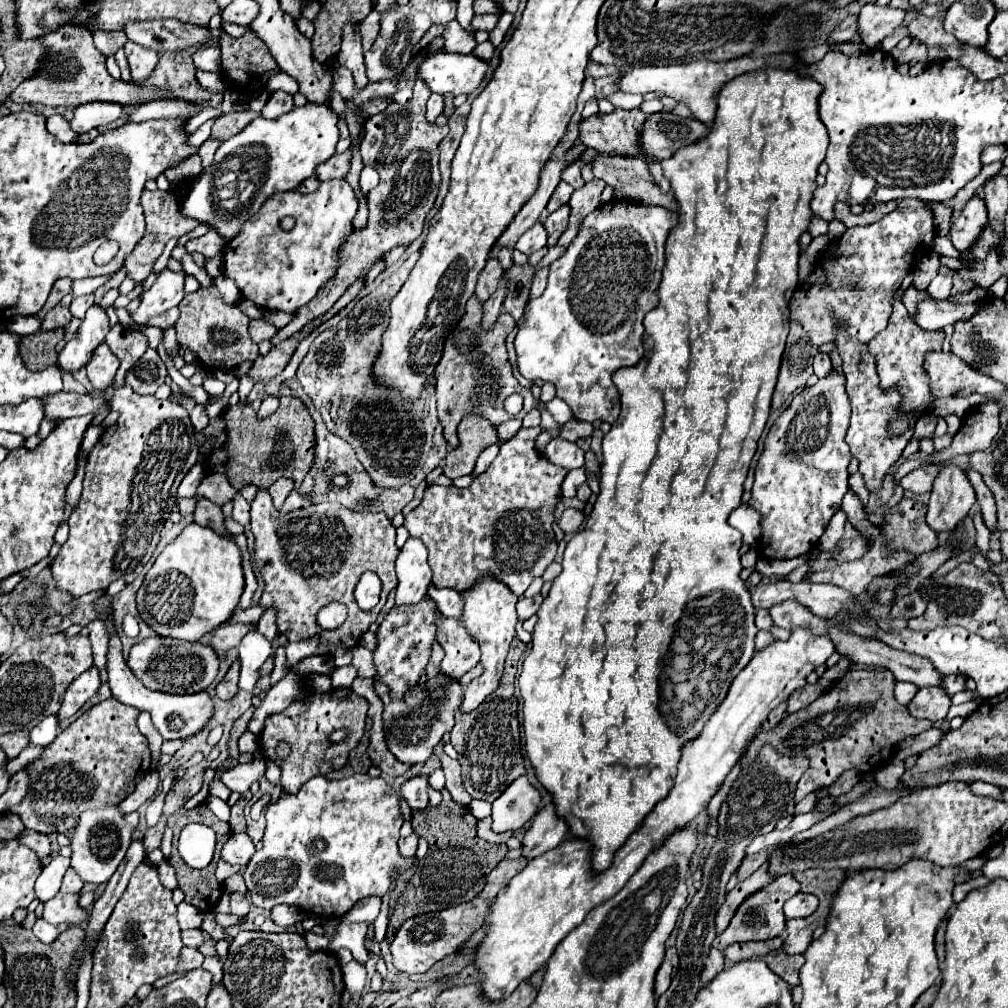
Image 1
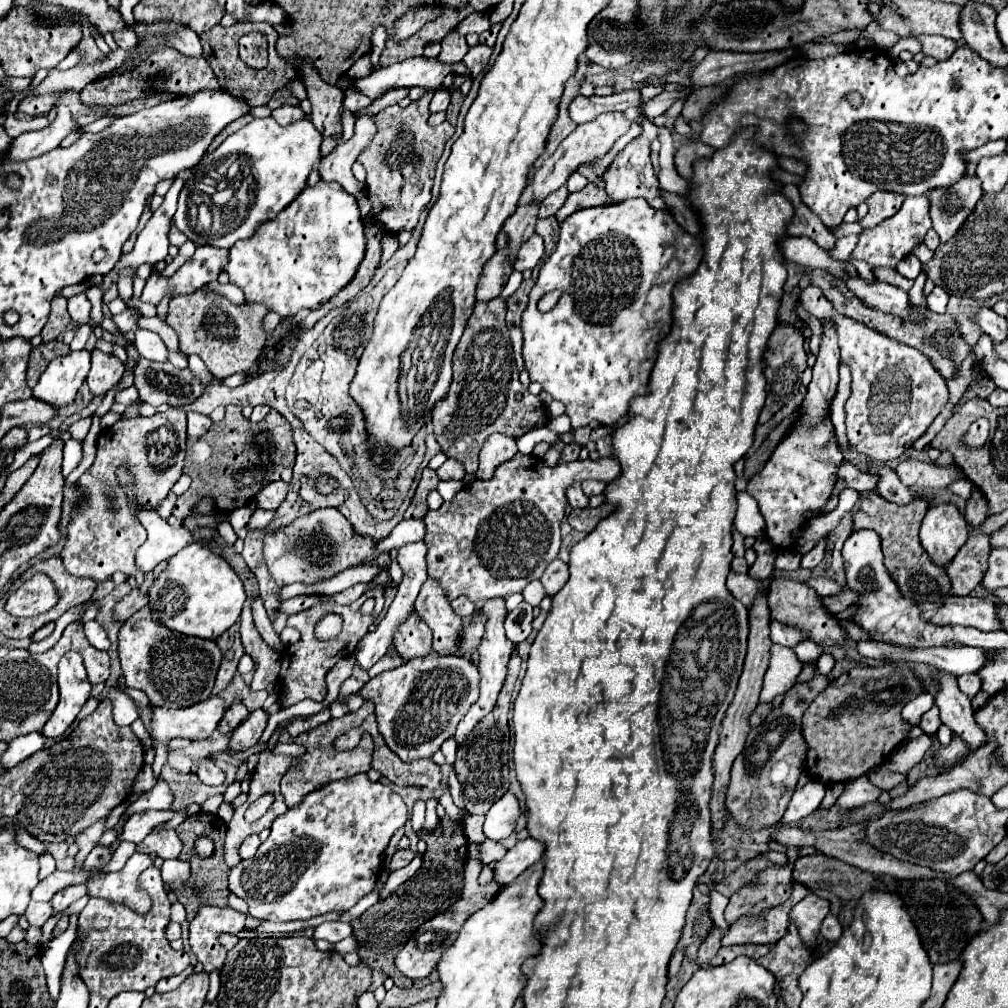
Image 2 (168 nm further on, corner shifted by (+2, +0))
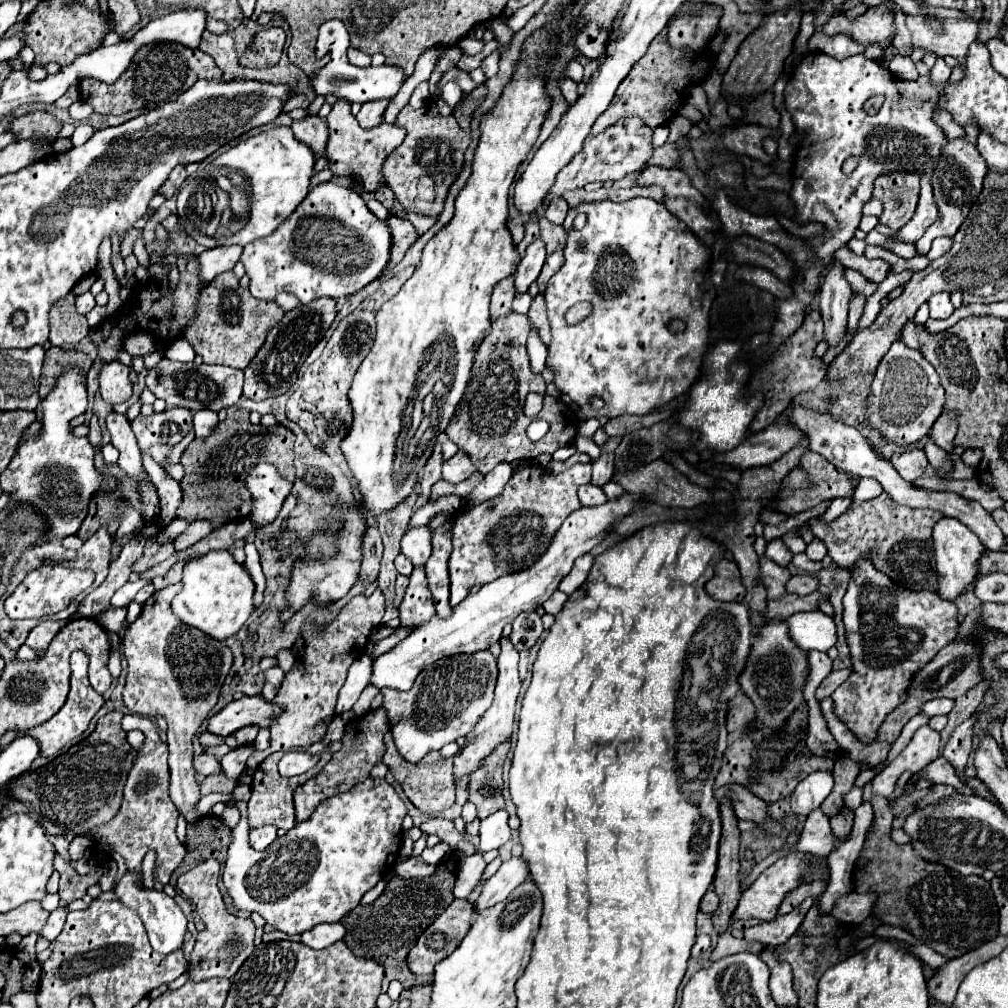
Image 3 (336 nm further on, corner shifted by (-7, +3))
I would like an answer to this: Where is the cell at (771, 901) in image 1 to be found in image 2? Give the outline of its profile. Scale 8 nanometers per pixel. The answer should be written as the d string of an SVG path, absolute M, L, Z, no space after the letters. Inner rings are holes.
M801 884L793 886L793 898L785 902L785 906L777 906L769 910L763 918L741 918L735 922L729 932L723 934L723 946L731 944L775 944L779 938L785 936L789 926L789 910L801 902L809 890Z

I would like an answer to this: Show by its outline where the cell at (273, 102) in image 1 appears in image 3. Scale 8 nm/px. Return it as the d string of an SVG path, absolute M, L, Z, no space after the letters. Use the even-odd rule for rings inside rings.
M308 115L304 119L292 121L292 131L298 141L314 147L316 155L322 155L328 139L328 125L318 115Z

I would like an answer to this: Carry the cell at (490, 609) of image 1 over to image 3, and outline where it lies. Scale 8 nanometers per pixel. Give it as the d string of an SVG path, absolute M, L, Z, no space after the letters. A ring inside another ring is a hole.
M500 639L500 655L498 655L498 683L496 683L496 691L494 691L494 703L490 707L490 711L486 711L480 721L476 723L476 727L464 737L464 745L460 747L460 751L454 755L454 775L456 779L460 779L462 775L470 775L480 763L482 759L502 741L506 741L512 733L512 725L514 725L514 709L516 709L516 697L520 691L520 677L518 677L518 651L512 645L510 639Z

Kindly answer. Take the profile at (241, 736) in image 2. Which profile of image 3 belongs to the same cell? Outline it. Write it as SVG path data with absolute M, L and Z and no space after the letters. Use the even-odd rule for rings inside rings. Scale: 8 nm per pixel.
M242 745L242 747L236 747L236 749L228 751L220 761L222 769L224 769L224 775L236 779L246 769L246 759L250 757L252 751L254 751L254 745Z

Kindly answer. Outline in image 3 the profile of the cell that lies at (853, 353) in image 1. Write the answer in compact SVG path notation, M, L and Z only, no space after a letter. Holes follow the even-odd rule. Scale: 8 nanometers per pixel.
M894 341L878 365L870 385L870 395L866 397L866 427L878 431L886 443L908 447L930 433L934 421L944 409L944 403L946 393L934 367L918 349L910 349L902 341Z

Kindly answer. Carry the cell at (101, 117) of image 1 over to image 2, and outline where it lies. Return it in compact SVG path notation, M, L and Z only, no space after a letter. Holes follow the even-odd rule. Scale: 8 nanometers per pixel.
M57 106L57 118L53 124L49 124L43 130L35 132L23 132L13 140L13 146L9 148L9 158L15 160L25 160L25 158L35 158L41 156L53 148L59 146L59 142L71 134L73 126L77 122L71 118L71 112L67 106Z

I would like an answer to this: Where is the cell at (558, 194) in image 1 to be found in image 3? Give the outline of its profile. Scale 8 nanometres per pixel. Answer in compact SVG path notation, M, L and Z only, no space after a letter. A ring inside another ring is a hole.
M558 197L558 199L552 199L552 201L550 201L544 217L546 217L550 223L554 223L554 225L562 225L566 213L568 213L568 203L566 203L562 197Z

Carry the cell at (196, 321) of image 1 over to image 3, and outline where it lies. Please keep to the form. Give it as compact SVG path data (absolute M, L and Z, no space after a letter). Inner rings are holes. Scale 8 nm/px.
M232 271L224 275L226 279L214 279L200 289L196 319L186 327L184 339L190 341L196 355L200 355L204 363L246 369L250 359L254 359L254 355L266 341L270 329L282 321L284 311L276 301L262 301L252 297L248 289L242 289L238 285L238 279L232 275Z

